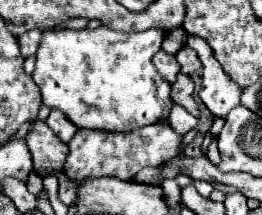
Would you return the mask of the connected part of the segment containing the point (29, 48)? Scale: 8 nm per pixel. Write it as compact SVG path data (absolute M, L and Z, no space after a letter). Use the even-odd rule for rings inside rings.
M34 28L34 30L24 32L24 34L18 38L18 42L20 42L20 50L22 50L22 56L24 56L24 58L36 54L38 44L40 44L40 36L42 36L42 30Z

